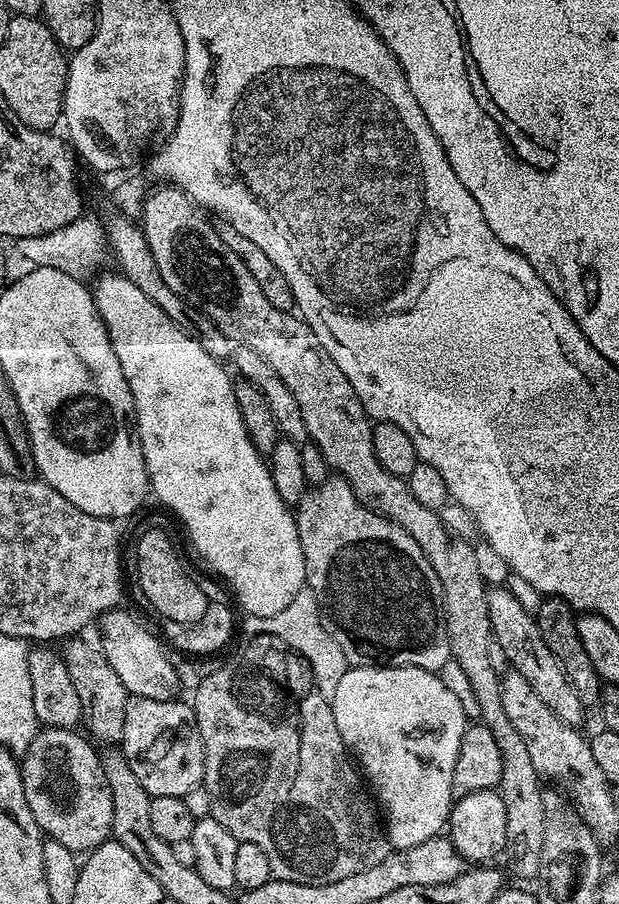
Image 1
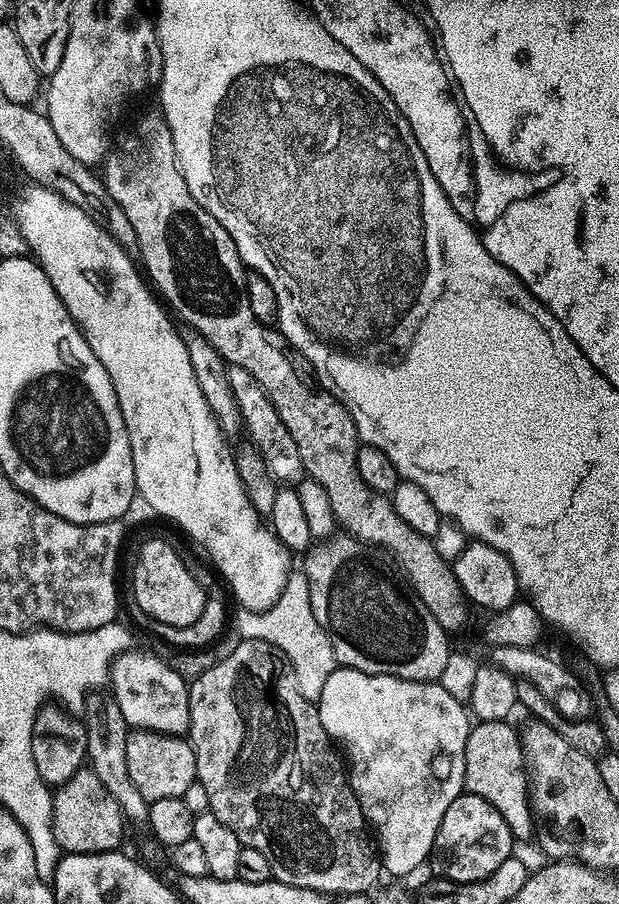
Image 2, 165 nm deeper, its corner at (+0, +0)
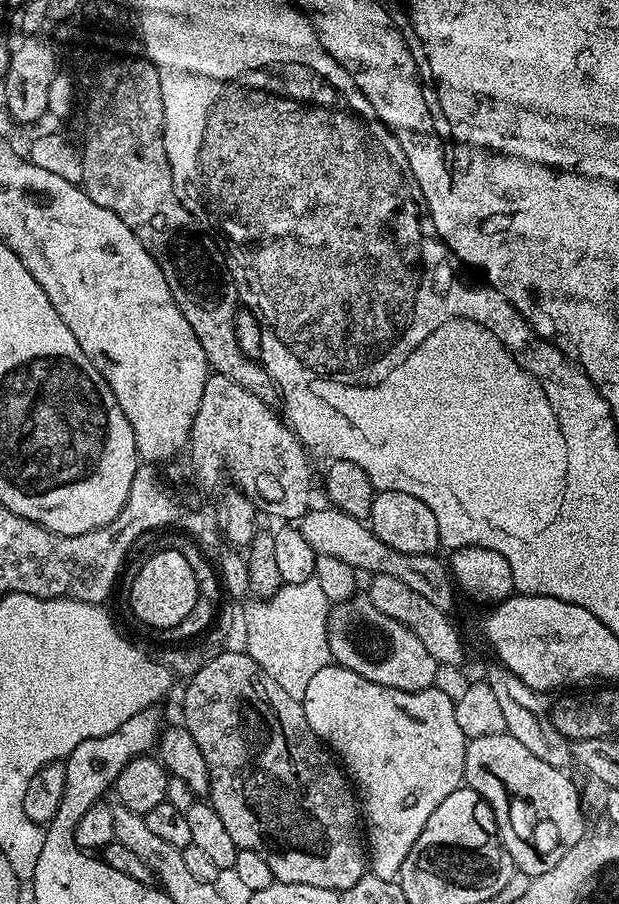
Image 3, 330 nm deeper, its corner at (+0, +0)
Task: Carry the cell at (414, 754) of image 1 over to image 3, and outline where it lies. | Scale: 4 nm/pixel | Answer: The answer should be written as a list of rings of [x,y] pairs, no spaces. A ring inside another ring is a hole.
[[[329,662],[314,674],[314,678],[310,678],[302,703],[310,730],[335,753],[360,791],[358,800],[362,805],[362,824],[370,849],[371,875],[395,881],[402,862],[410,854],[414,842],[418,842],[418,834],[422,834],[430,814],[442,806],[446,794],[461,787],[464,779],[466,737],[455,718],[455,703],[435,686],[421,692],[394,690],[370,682],[335,662]]]

